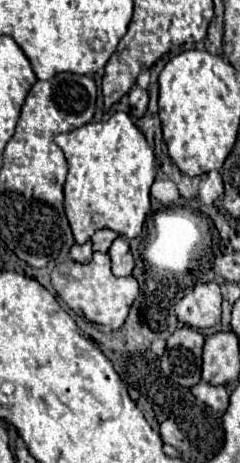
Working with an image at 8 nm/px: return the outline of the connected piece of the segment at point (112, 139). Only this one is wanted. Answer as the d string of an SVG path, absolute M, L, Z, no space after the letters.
M123 111L105 123L87 123L55 137L69 163L65 181L65 215L75 243L85 243L99 229L111 229L127 239L135 239L151 211L149 189L155 179L155 157L141 129Z

